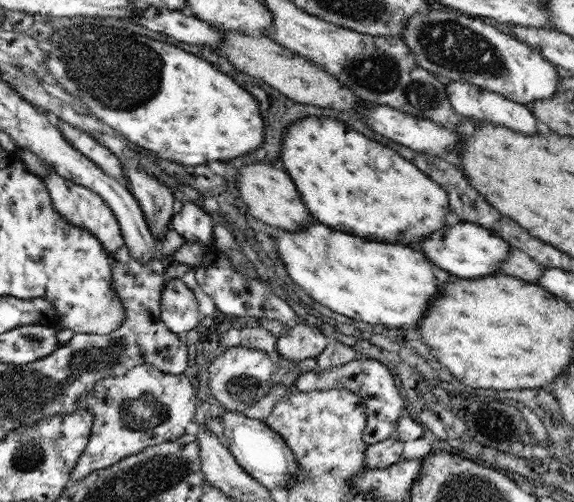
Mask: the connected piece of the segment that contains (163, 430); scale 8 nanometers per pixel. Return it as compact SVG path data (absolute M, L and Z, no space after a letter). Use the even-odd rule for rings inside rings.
M149 364L135 366L119 378L102 379L93 386L92 391L84 394L84 403L87 404L86 410L92 416L91 441L88 442L87 449L81 455L75 470L72 472L72 481L69 485L81 481L95 471L116 466L116 463L121 462L124 458L141 454L145 447L181 438L186 434L186 427L189 422L194 419L197 407L195 405L195 389L185 374L169 374L165 371L159 371Z

